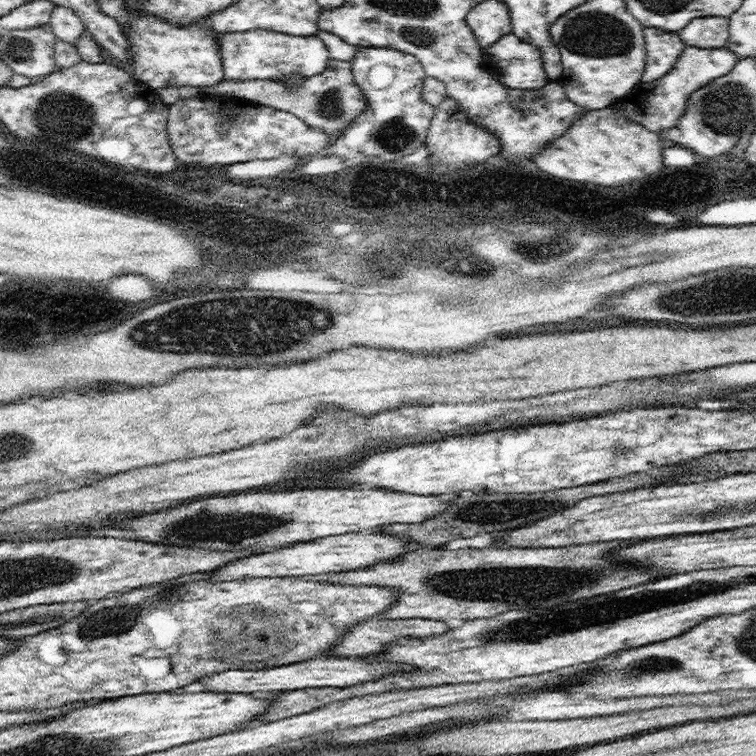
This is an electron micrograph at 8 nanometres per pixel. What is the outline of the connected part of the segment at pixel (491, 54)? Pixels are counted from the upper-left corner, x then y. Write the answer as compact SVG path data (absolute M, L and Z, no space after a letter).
M513 32L505 34L491 47L483 48L481 64L482 68L496 75L498 80L509 89L532 90L534 88L542 88L550 81L543 67L540 48L524 42Z

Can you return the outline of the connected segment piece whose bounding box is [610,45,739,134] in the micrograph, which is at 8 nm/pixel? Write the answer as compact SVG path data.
M685 45L685 49L668 74L658 80L641 80L628 94L614 100L610 107L622 111L628 119L642 124L652 132L661 134L662 131L678 124L678 120L686 112L687 104L694 92L712 80L728 74L738 62L738 55L735 55L726 46L698 48Z

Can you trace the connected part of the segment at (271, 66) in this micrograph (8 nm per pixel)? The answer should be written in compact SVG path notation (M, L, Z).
M254 30L241 32L225 32L217 34L217 43L219 44L219 53L222 57L224 69L224 79L226 80L281 80L288 75L302 75L304 78L316 76L324 72L329 63L330 55L325 42L318 36L294 36L283 32Z

